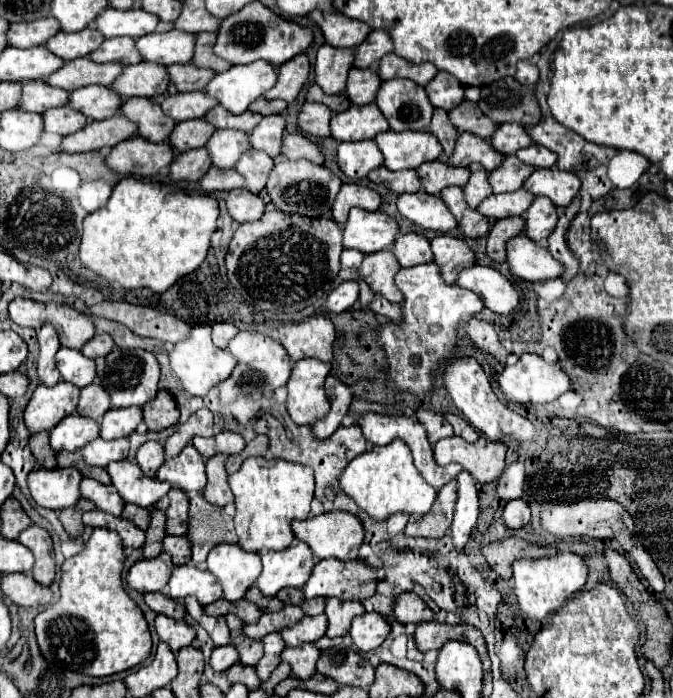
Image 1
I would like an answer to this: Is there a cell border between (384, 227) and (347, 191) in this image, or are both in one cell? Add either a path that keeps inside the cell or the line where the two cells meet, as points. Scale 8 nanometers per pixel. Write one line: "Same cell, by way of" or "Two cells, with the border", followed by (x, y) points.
Two cells, with the border (342, 226), (344, 226), (345, 222), (347, 221), (350, 209), (353, 209), (354, 207), (362, 208), (363, 210), (369, 212), (378, 211)

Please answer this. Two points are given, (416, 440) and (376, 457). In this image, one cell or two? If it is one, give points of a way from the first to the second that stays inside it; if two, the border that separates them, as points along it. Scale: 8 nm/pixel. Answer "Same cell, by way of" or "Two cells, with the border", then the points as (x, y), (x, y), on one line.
Two cells, with the border (369, 446), (386, 446), (396, 439), (406, 442), (407, 446), (411, 449), (417, 470), (438, 491)

